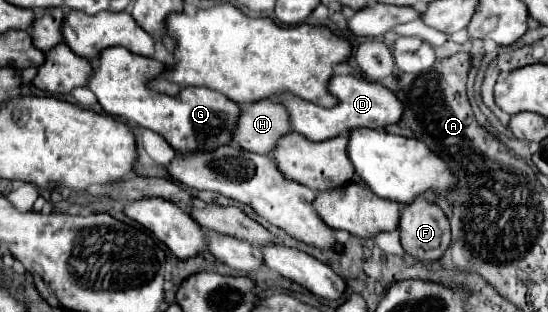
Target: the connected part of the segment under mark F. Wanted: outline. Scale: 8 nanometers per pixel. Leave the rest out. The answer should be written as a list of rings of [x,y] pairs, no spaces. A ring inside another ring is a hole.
[[[423,196],[403,208],[399,234],[403,250],[419,262],[437,262],[451,244],[449,220]]]

